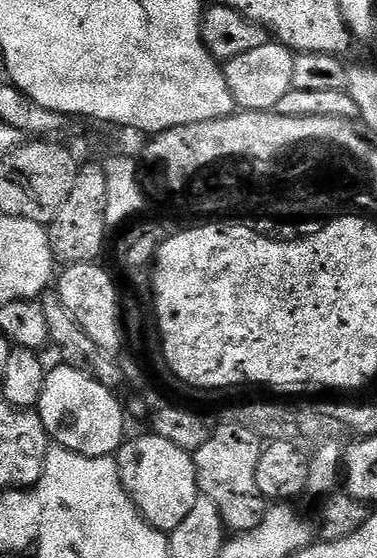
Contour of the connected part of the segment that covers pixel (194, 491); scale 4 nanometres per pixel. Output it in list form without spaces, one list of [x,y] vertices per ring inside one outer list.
[[[151,433],[131,439],[114,456],[122,485],[140,510],[140,516],[151,527],[171,533],[175,527],[182,525],[182,521],[186,521],[186,513],[194,509],[194,501],[198,497],[196,466],[192,455],[174,445],[174,441]]]

